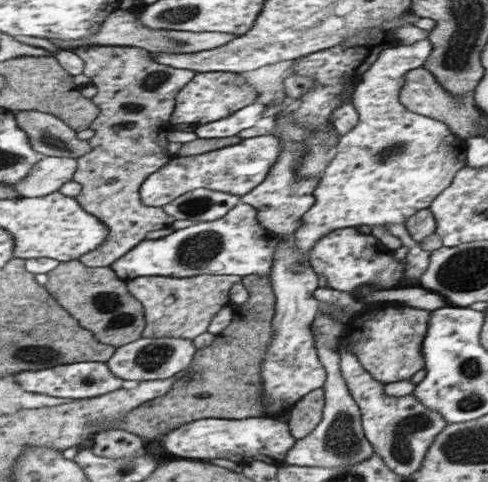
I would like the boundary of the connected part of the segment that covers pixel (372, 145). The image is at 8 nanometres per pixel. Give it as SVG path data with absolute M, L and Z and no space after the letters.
M427 38L416 41L414 44L392 44L391 46L386 46L384 49L376 51L376 62L372 63L372 66L368 68L366 72L362 73L362 76L360 77L360 80L355 86L355 90L352 94L352 105L354 105L354 108L357 110L359 118L358 123L356 123L356 126L354 126L352 130L348 131L348 133L339 137L339 144L335 147L331 164L328 164L328 167L324 170L324 173L321 175L321 179L319 180L319 186L315 189L314 207L302 217L303 226L300 226L295 232L295 244L297 244L297 248L299 248L301 254L305 254L305 256L307 256L307 260L309 259L308 255L311 249L314 248L315 244L318 243L320 239L324 238L324 235L327 235L329 232L349 227L358 228L362 225L371 227L382 227L383 225L394 224L404 225L410 218L418 214L418 212L429 208L434 201L434 198L450 186L456 172L467 164L467 146L464 140L452 133L451 128L448 127L446 122L436 120L432 117L422 116L419 113L410 112L410 110L406 110L406 108L404 108L404 105L399 100L400 89L406 82L405 74L410 70L422 67L423 64L427 62L427 59L430 58L432 50L434 50L434 45Z

